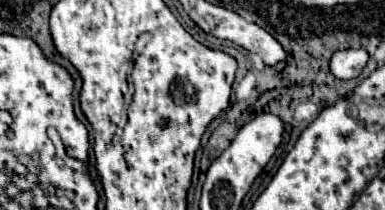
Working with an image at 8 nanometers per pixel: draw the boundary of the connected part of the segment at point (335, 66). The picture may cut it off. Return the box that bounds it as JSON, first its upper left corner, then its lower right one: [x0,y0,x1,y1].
[331,49,369,79]

